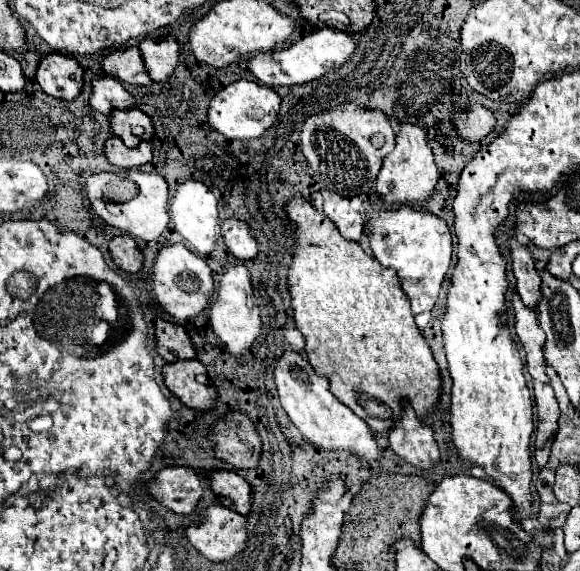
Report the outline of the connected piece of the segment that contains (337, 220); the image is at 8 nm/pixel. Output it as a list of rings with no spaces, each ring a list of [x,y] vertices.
[[[322,191],[324,197],[324,213],[332,217],[334,225],[338,227],[338,231],[352,241],[360,241],[362,237],[362,229],[364,229],[364,219],[358,211],[354,211],[350,207],[350,201],[338,193],[330,193],[330,191]]]

